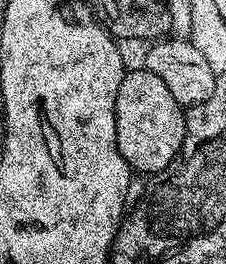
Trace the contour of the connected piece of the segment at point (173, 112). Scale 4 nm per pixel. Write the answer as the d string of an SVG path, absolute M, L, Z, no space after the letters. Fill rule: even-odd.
M137 66L133 72L132 69L125 71L122 86L118 86L118 98L116 99L116 141L122 158L126 158L133 173L160 172L166 166L170 166L175 156L180 155L180 148L184 145L186 134L185 115L185 109L176 101L174 94L170 94L170 90L164 85L162 78L158 78L158 74L150 74L143 66Z

